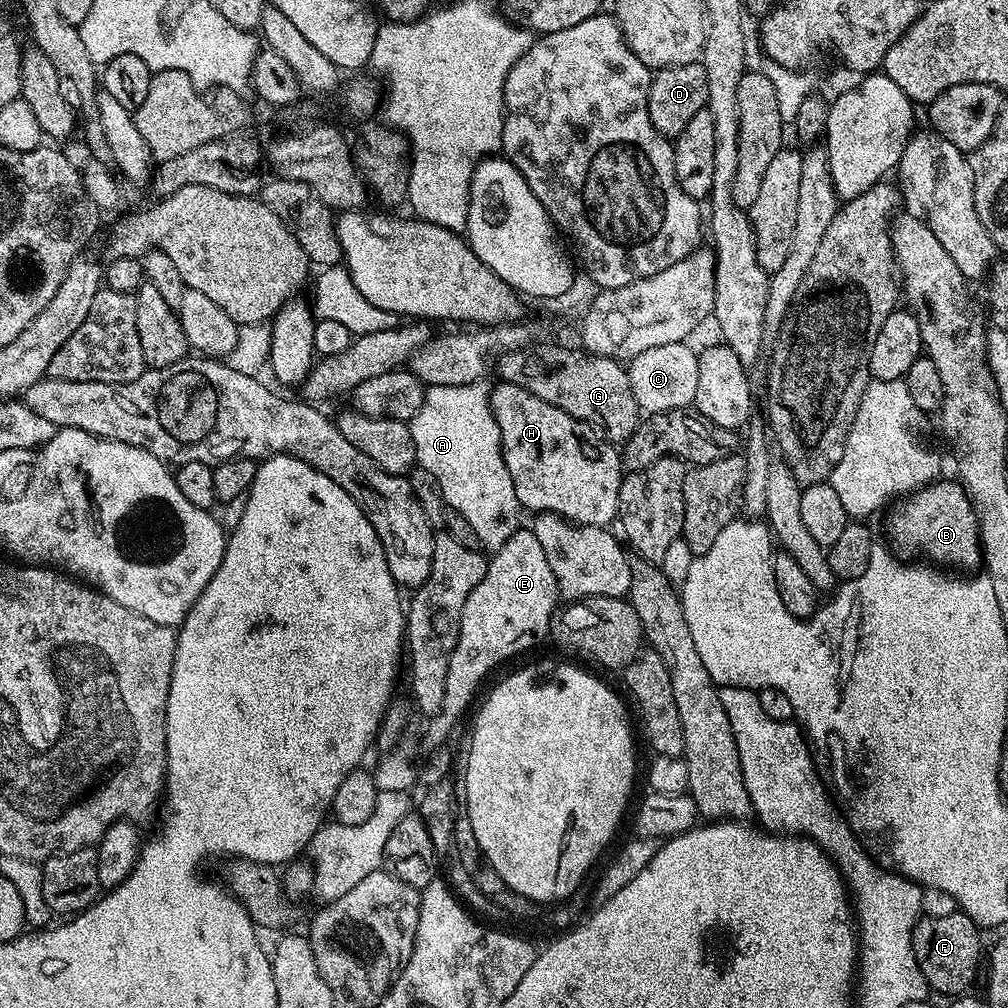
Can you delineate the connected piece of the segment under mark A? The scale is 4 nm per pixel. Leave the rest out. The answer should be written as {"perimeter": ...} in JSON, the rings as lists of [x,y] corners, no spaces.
{"perimeter":[[[484,382],[428,388],[410,427],[416,464],[434,474],[445,505],[468,523],[469,530],[485,544],[483,547],[495,550],[521,527],[522,509],[502,458],[500,431],[498,422],[494,422],[489,395],[489,385]]]}

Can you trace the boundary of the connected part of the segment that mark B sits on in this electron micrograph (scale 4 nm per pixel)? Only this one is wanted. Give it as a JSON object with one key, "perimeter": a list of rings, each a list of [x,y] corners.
{"perimeter":[[[939,478],[899,497],[887,509],[887,543],[904,558],[925,556],[925,561],[944,570],[976,570],[982,564],[980,525],[964,485],[952,480]]]}

